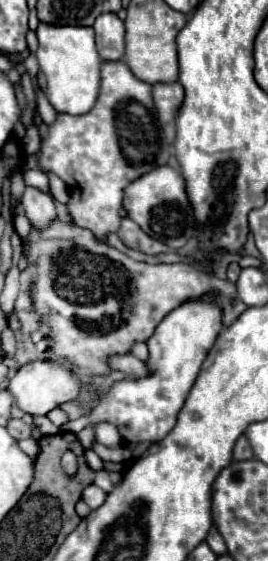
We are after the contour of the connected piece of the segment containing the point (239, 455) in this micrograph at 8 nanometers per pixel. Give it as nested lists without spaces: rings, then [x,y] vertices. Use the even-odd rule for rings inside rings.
[[[242,435],[236,445],[234,445],[234,461],[246,461],[246,459],[252,459],[252,449],[248,445],[248,439]]]

